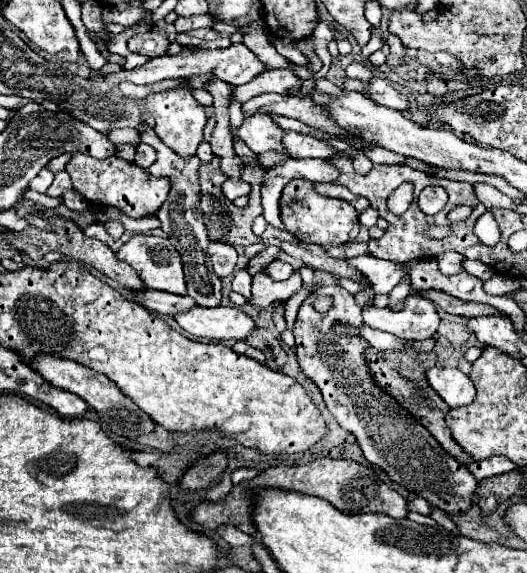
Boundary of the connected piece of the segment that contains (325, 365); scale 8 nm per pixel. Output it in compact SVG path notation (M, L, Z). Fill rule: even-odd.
M340 285L320 289L320 295L334 299L332 309L318 313L312 305L316 301L314 293L302 303L294 323L300 369L320 387L326 407L336 417L336 421L356 437L364 457L372 465L384 469L392 481L400 483L410 493L424 497L432 507L442 509L446 515L466 513L474 505L474 491L478 489L474 475L466 469L466 465L448 455L426 431L426 427L422 427L408 411L404 411L396 399L392 399L380 385L374 383L364 355L364 351L370 349L370 343L360 335L334 333L336 323L348 323L352 327L364 325L360 313L362 309L354 301L354 295L350 295Z

